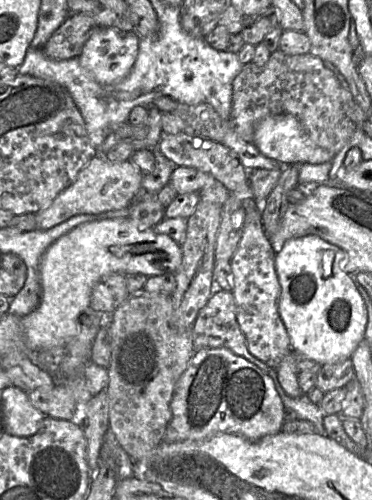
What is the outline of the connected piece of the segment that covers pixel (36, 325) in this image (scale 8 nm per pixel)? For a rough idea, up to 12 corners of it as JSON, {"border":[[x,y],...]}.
{"border":[[129,217],[79,224],[42,255],[21,317],[33,351],[66,346],[110,273],[176,273],[181,245]]}

